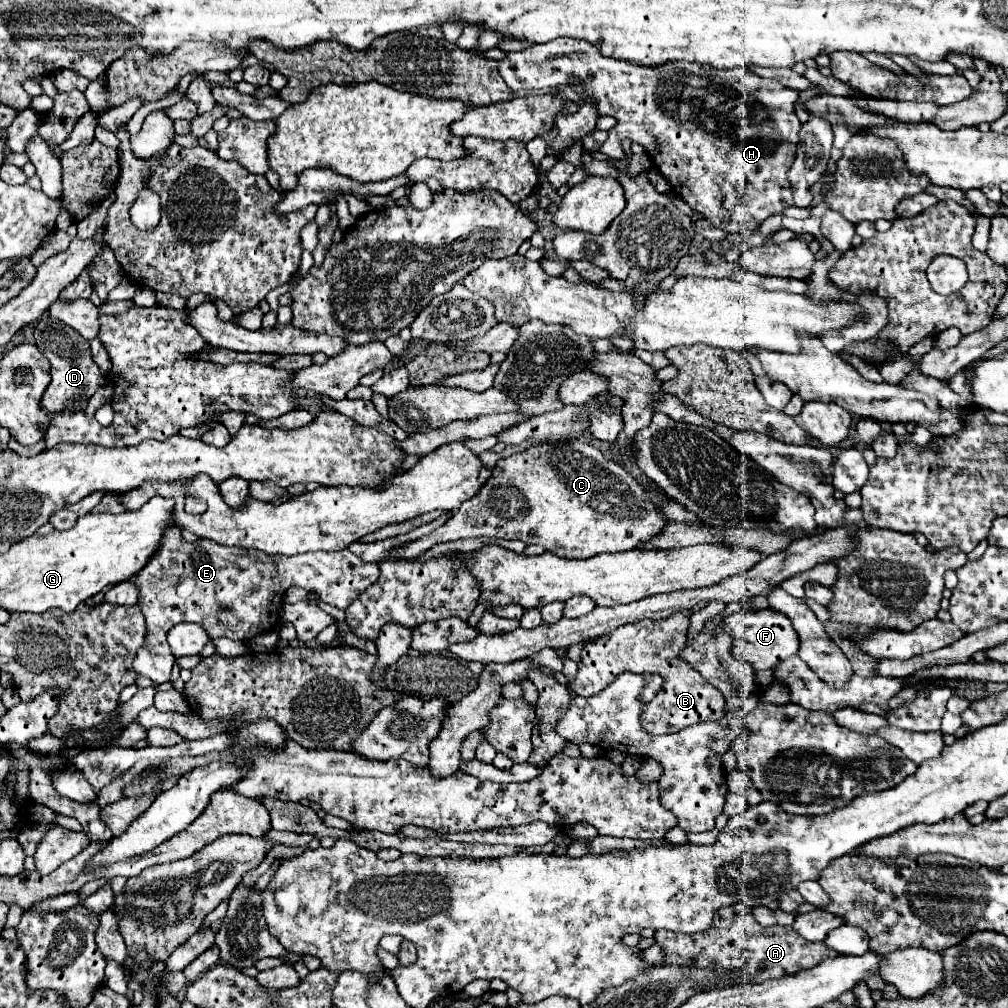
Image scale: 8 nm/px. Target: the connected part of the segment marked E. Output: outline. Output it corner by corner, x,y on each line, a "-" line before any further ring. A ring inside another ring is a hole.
178,527
166,529
160,549
148,559
142,573
128,579
140,589
138,605
146,617
146,639
142,651
138,651
134,659
134,669
138,675
144,675
154,683
166,683
170,679
174,655
168,649
166,633
176,623
198,623
212,639
228,637
252,641
256,635
278,625
278,613
288,587
296,585
306,591
316,591
320,601
346,609
368,585
378,579
378,575
378,563
366,563
348,549
336,553
318,551
280,557
254,549
224,547
210,539
186,543
180,539
-
222,611
232,611
236,625
222,623
218,619

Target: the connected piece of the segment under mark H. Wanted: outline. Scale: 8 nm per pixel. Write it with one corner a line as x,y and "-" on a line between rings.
560,37
560,41
548,41
548,45
532,45
520,53
508,53
506,59
498,61
500,75
504,77
506,85
512,91
522,91
522,89
546,89
546,87
556,87
568,81
572,75
580,77
582,83
586,85
586,91
598,105
600,115
612,115
618,123
608,131
608,139
600,145
600,153
610,155
610,157
622,157
622,139
630,139
632,143
640,143
650,157
652,165
668,179
672,185
672,193
680,195
694,211
702,213
704,219
708,219
714,227
720,227
728,233
740,233
744,229
756,229
766,217
770,215
780,215
784,209
794,205
792,199
792,189
788,189
788,171
792,167
792,161
796,159
796,145
798,145
798,131
800,131
800,119
794,113
794,103
798,99
798,91
784,87
776,79
762,79
758,75
752,75
748,67
744,69
712,69
710,65
696,65
696,61
668,61
664,65
654,65
648,69
646,65
632,65
632,61
616,61
614,57
604,57
596,45
588,45
588,41
568,41
568,37

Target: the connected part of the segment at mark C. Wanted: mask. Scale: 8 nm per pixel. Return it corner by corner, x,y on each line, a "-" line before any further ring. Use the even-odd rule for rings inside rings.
562,441
562,443
552,443
552,445
534,445
522,453
514,453
506,459
500,459
496,463
496,467
492,469
492,477
488,477
488,481
484,483
484,489
480,489
480,493
476,493
476,497
472,497
472,501
464,501
460,505
460,509
454,513
454,517
438,527
436,531
432,531
430,535
422,537
422,539
416,539
416,541
410,541
408,545
400,547
400,549
394,549
388,553
386,559
414,559
418,557
420,553
428,551
432,545
440,543
440,541
454,541
454,539
464,539
464,537
498,537
498,539
518,539
518,541
524,541
526,545
542,545
546,547
546,551
558,555
558,557
566,557
566,559
588,559
592,555
600,555
600,553
616,553
616,551
630,551
634,549
640,541
648,541
650,537
654,537
656,533
660,533
660,529
666,525
666,519
654,509
654,505
650,503
650,499
644,495
644,489
640,487
640,483
622,467
618,465
616,461
604,457
594,445
590,443
582,443
582,441

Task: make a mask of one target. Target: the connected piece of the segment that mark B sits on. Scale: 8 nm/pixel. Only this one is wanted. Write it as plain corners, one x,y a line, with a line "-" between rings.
688,611
676,613
670,619
662,621
636,621
614,629
608,635
602,635
596,641
588,641
582,649
582,659
578,663
578,673
574,679
574,691
582,697
590,697
600,693
608,683
612,683
622,671
644,673
652,671
662,675
664,687
656,697
646,705
642,719
644,729
656,735
676,733
684,727
716,721
724,715
724,697
712,687
688,661
680,657
680,649
686,645
686,629
688,629

